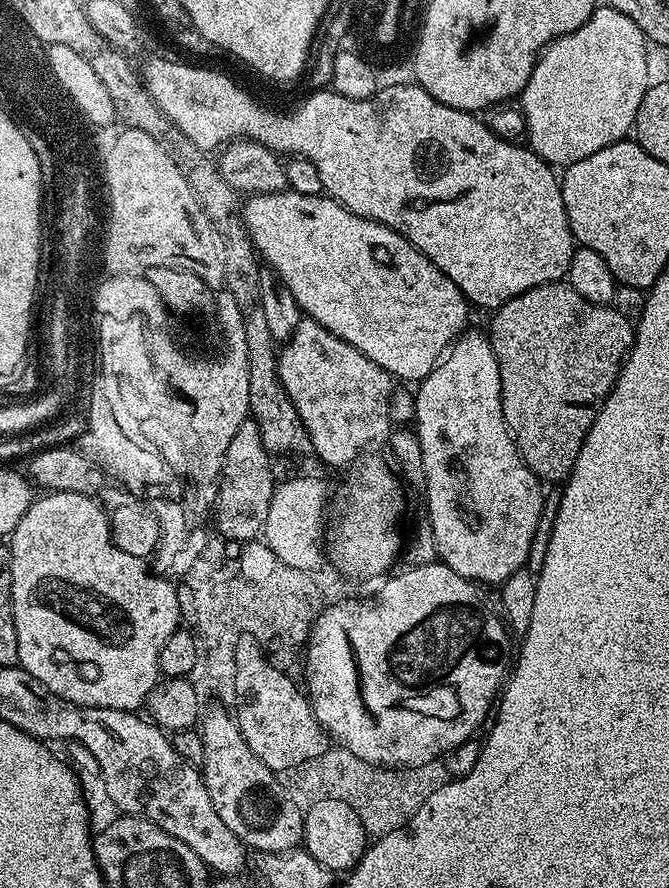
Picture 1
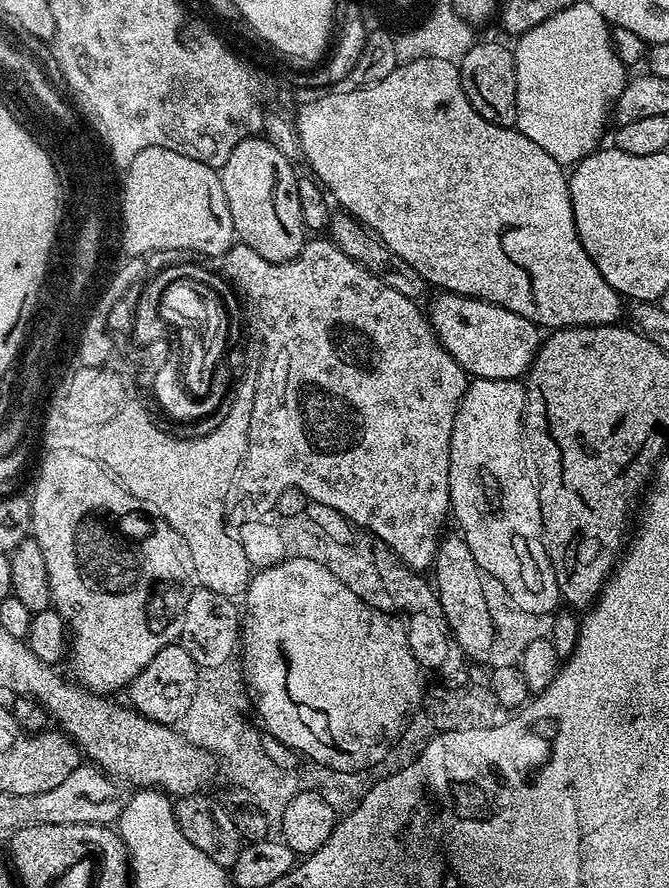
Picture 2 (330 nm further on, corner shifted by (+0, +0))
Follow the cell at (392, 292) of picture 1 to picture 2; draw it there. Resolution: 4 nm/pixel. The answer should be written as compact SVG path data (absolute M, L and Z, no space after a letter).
M441 291L437 296L440 297L433 302L432 309L427 309L426 315L440 345L452 355L458 366L464 368L469 377L481 380L520 380L527 373L542 343L542 332L537 324L502 306L476 300L472 296L455 296L453 292L446 291Z

